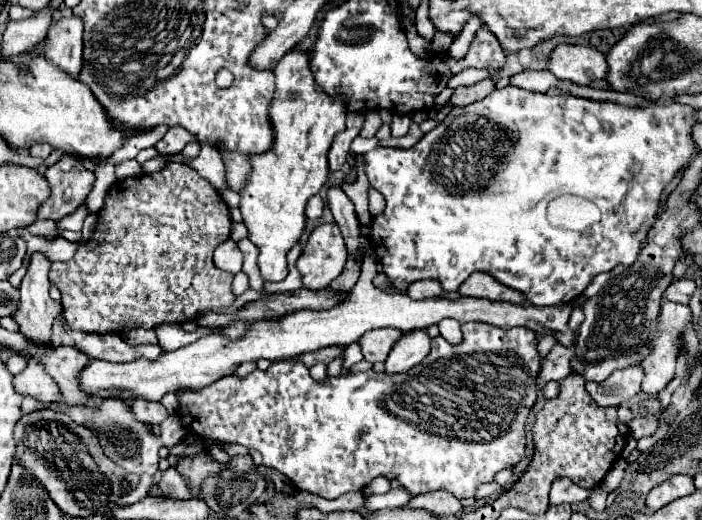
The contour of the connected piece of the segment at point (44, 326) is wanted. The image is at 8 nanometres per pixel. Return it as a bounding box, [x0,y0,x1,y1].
[13,252,59,344]

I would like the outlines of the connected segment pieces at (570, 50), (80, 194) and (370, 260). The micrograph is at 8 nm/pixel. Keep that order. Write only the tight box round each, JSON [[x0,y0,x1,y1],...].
[[549,44,607,84],[39,154,95,218],[79,248,575,400]]

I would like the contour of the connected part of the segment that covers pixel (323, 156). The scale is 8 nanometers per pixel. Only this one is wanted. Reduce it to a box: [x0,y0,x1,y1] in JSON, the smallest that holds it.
[241,50,347,282]

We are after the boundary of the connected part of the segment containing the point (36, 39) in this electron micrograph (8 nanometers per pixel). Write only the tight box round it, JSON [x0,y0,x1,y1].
[1,6,51,58]

